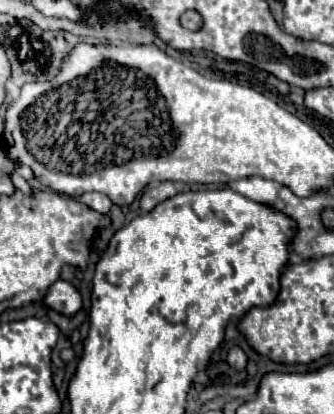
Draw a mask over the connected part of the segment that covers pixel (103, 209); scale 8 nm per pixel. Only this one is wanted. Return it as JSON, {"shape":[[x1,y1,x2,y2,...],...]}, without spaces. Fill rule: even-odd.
{"shape":[[87,192,85,196,79,198,85,206,89,206,91,210,99,212,99,214,107,214,109,208,111,208,111,200,105,196,105,194,99,194,99,192]]}

